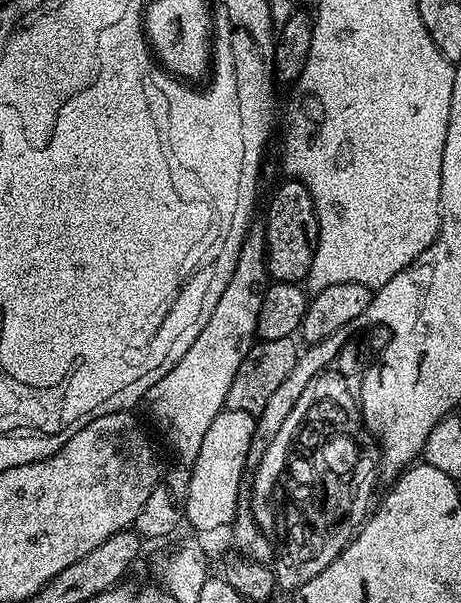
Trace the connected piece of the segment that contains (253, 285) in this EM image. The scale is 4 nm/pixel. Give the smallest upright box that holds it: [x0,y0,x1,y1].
[147,222,270,465]

